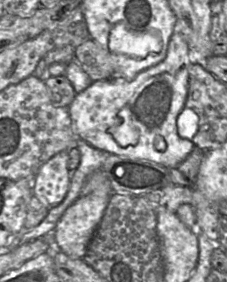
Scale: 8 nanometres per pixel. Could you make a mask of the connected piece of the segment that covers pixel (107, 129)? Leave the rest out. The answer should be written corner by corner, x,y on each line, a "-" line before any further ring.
174,32
165,59
140,72
133,80
116,76
93,81
85,90
76,94
68,107
75,137
106,153
146,159
168,168
179,164
195,147
191,140
180,137
177,132
177,119
185,108
188,95
189,66
193,59
186,40
179,32

